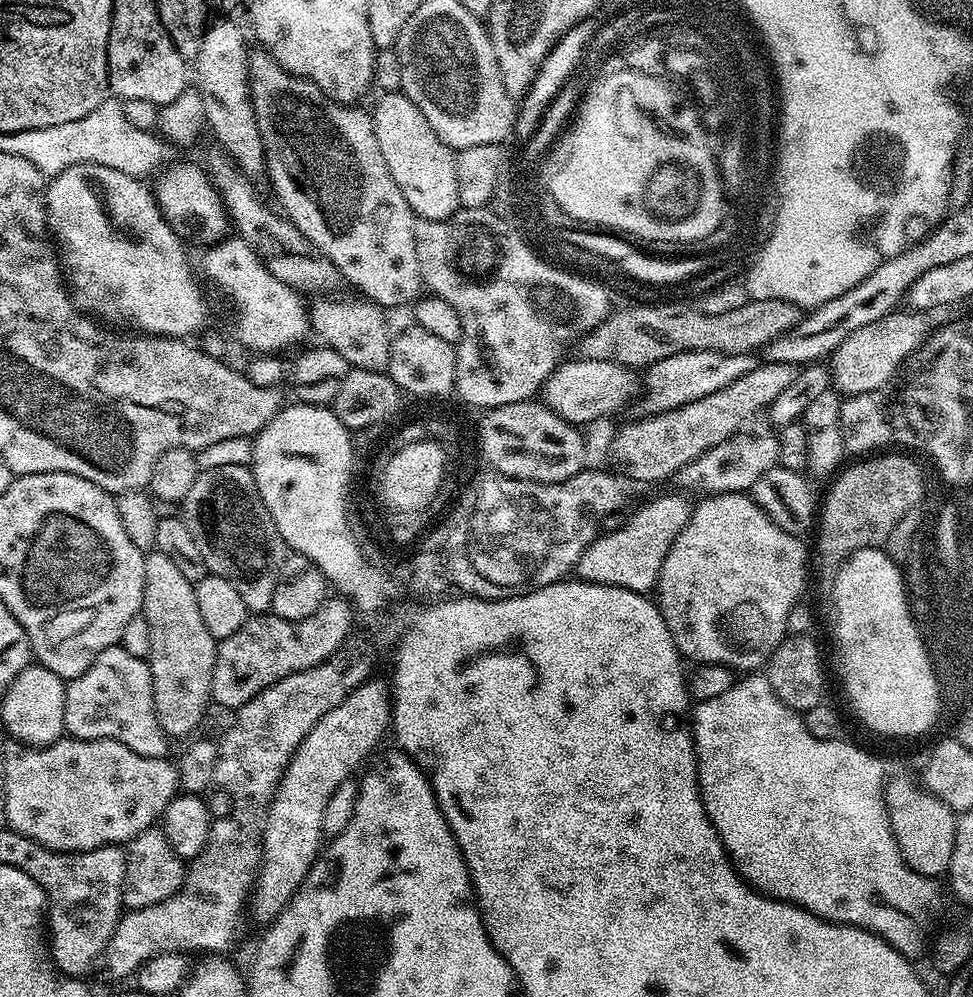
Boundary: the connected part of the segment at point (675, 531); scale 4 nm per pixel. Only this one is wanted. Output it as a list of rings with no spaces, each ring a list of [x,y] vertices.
[[[675,491],[646,501],[632,517],[629,515],[625,519],[621,528],[615,528],[613,532],[604,532],[592,540],[590,546],[586,546],[582,558],[578,558],[574,569],[575,575],[591,584],[618,586],[635,592],[651,593],[660,580],[662,562],[666,562],[666,554],[670,554],[670,546],[674,546],[674,538],[678,538],[678,534],[682,534],[682,526],[686,526],[686,522],[690,522],[690,514],[694,507],[693,501],[688,501],[689,497],[683,491]]]

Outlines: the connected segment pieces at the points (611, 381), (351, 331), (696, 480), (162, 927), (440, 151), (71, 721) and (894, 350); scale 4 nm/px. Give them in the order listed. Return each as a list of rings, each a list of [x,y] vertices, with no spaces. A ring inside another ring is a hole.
[[[565,359],[563,364],[557,366],[542,389],[542,403],[566,422],[585,426],[584,424],[592,424],[603,416],[612,416],[635,398],[636,391],[641,391],[641,377],[633,369],[614,361],[572,359]]]
[[[351,294],[345,300],[316,300],[310,304],[310,328],[325,348],[338,350],[354,368],[382,372],[390,362],[393,333],[388,332],[385,309],[371,300]]]
[[[771,427],[756,428],[753,432],[741,430],[735,432],[726,442],[718,442],[710,450],[703,452],[694,462],[682,466],[678,474],[679,487],[689,493],[711,494],[717,496],[723,492],[747,493],[766,474],[766,470],[777,467],[780,463],[780,437]]]
[[[224,816],[213,819],[212,829],[208,835],[206,846],[187,865],[184,884],[170,898],[158,902],[154,906],[133,908],[121,915],[118,926],[104,948],[102,968],[108,971],[112,980],[124,980],[140,971],[144,961],[158,954],[167,952],[183,952],[193,954],[224,954],[227,948],[236,944],[240,936],[240,927],[244,924],[244,908],[249,907],[254,885],[262,867],[262,832],[252,820],[239,820],[236,816]]]
[[[403,91],[386,92],[379,97],[376,109],[370,115],[382,158],[402,190],[402,198],[412,207],[413,213],[421,220],[445,220],[460,207],[458,178],[454,175],[456,152],[442,143],[434,134],[430,122],[422,118],[422,110],[410,102]]]
[[[122,647],[107,648],[94,658],[90,670],[78,674],[78,678],[67,681],[64,693],[64,731],[69,737],[78,740],[117,740],[122,746],[130,746],[134,754],[142,754],[146,758],[165,758],[169,755],[170,737],[164,733],[154,710],[154,694],[152,693],[152,675],[147,660],[134,658],[134,654],[126,654]]]
[[[903,310],[904,312],[892,312],[889,314],[889,316],[880,316],[877,318],[877,320],[872,320],[869,322],[861,323],[860,327],[855,328],[854,331],[851,332],[851,334],[841,342],[838,347],[832,351],[831,357],[830,357],[830,371],[831,371],[831,383],[834,385],[835,391],[843,394],[845,397],[851,397],[860,395],[863,392],[867,393],[879,393],[879,388],[884,388],[887,386],[888,383],[891,382],[892,379],[896,376],[896,371],[899,370],[900,367],[903,366],[904,363],[907,362],[908,359],[913,359],[914,354],[919,353],[920,349],[924,347],[927,339],[929,336],[932,335],[933,332],[936,331],[937,328],[940,327],[942,323],[942,317],[941,313],[939,311],[933,310],[930,312],[918,312],[915,310]]]

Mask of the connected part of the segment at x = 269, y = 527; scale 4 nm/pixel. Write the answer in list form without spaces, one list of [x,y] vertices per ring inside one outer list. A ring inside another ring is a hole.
[[[214,466],[203,469],[194,478],[190,494],[186,494],[186,498],[182,501],[182,515],[186,526],[190,526],[190,534],[194,534],[194,543],[198,545],[198,551],[206,561],[209,573],[231,582],[234,590],[238,590],[238,595],[242,597],[242,602],[246,602],[249,613],[267,613],[272,606],[274,586],[282,570],[286,545],[282,534],[278,534],[278,526],[274,526],[274,518],[270,518],[258,494],[258,486],[252,477],[251,467]]]

